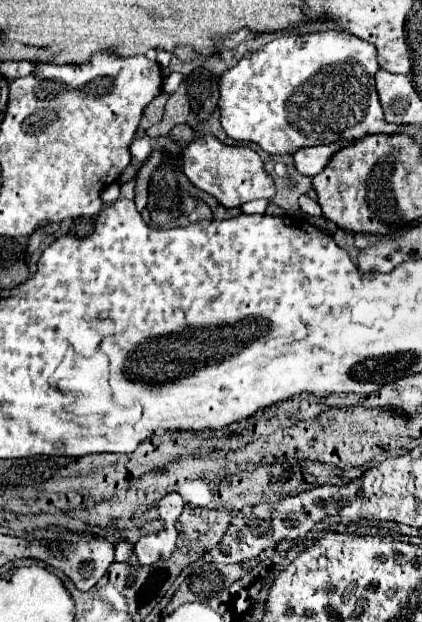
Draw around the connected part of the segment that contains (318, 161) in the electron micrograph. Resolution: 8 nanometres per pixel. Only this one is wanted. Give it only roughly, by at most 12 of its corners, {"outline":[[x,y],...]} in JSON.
{"outline":[[347,145],[303,147],[293,153],[293,165],[301,175],[313,177],[327,157]]}

